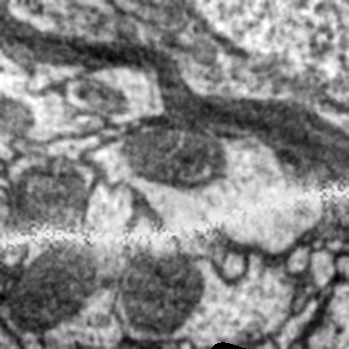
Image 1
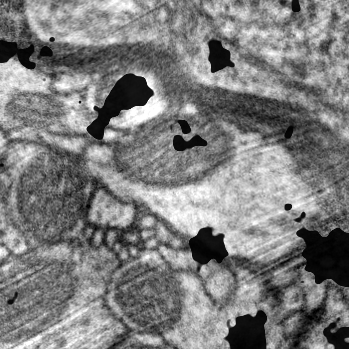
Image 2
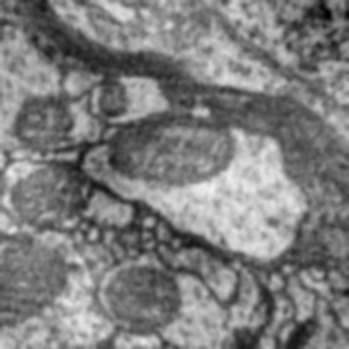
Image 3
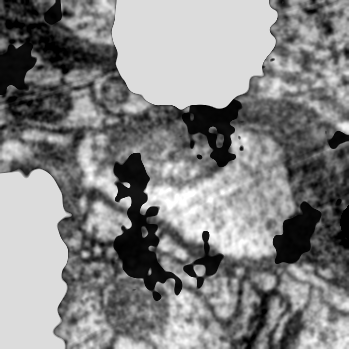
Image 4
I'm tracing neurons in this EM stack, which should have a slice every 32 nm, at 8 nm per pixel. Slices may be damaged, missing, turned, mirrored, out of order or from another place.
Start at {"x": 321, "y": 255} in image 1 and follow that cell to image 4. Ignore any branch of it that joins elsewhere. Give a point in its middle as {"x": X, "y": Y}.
{"x": 299, "y": 293}

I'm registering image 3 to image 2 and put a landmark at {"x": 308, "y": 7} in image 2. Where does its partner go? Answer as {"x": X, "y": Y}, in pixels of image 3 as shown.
{"x": 322, "y": 8}

